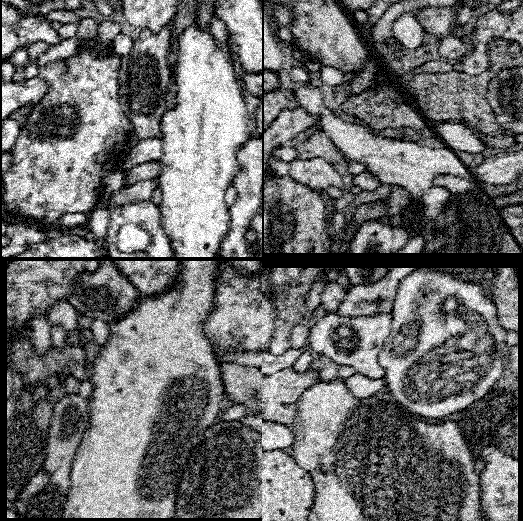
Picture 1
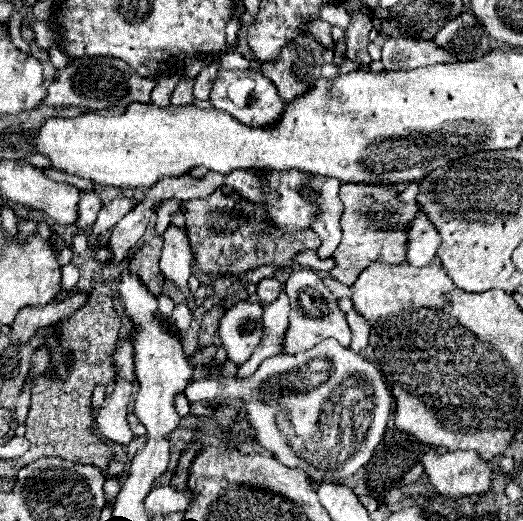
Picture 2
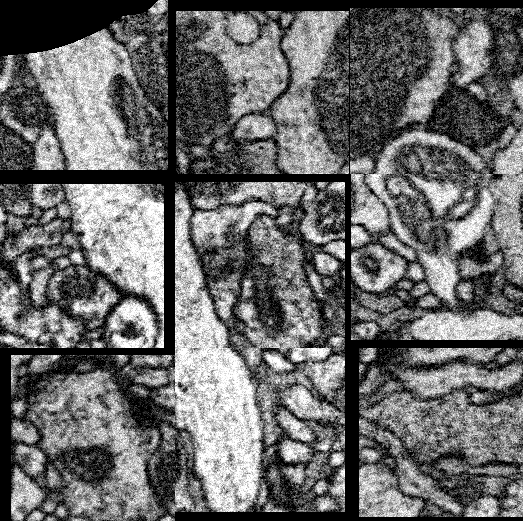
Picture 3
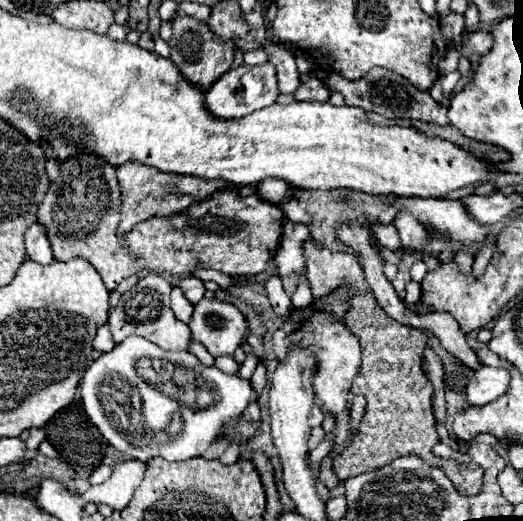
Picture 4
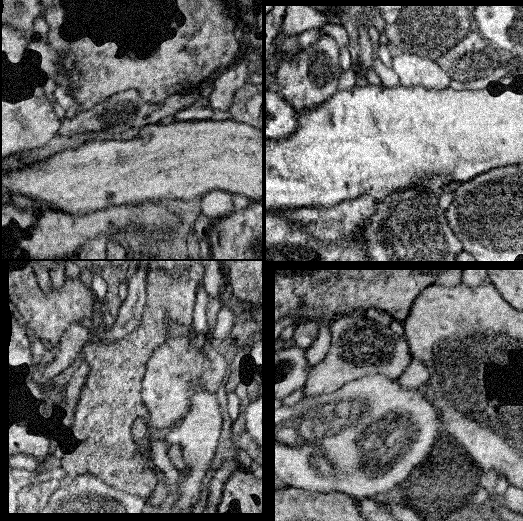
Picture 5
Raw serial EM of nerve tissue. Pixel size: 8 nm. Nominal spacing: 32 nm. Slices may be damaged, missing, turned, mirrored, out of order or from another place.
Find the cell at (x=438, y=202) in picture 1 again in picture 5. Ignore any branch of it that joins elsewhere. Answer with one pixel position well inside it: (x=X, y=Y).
(x=338, y=441)

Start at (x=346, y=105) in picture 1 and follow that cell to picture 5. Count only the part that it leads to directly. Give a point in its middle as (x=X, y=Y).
(x=100, y=443)

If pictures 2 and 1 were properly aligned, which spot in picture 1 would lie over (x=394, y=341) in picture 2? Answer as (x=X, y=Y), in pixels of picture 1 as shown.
(x=372, y=420)

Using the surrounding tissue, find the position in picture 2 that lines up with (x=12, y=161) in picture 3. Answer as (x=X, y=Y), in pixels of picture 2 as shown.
(x=418, y=18)

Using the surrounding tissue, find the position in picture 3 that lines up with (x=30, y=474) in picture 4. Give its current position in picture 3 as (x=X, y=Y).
(x=500, y=67)

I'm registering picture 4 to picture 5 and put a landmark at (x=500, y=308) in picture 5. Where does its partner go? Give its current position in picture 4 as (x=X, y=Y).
(x=21, y=286)

